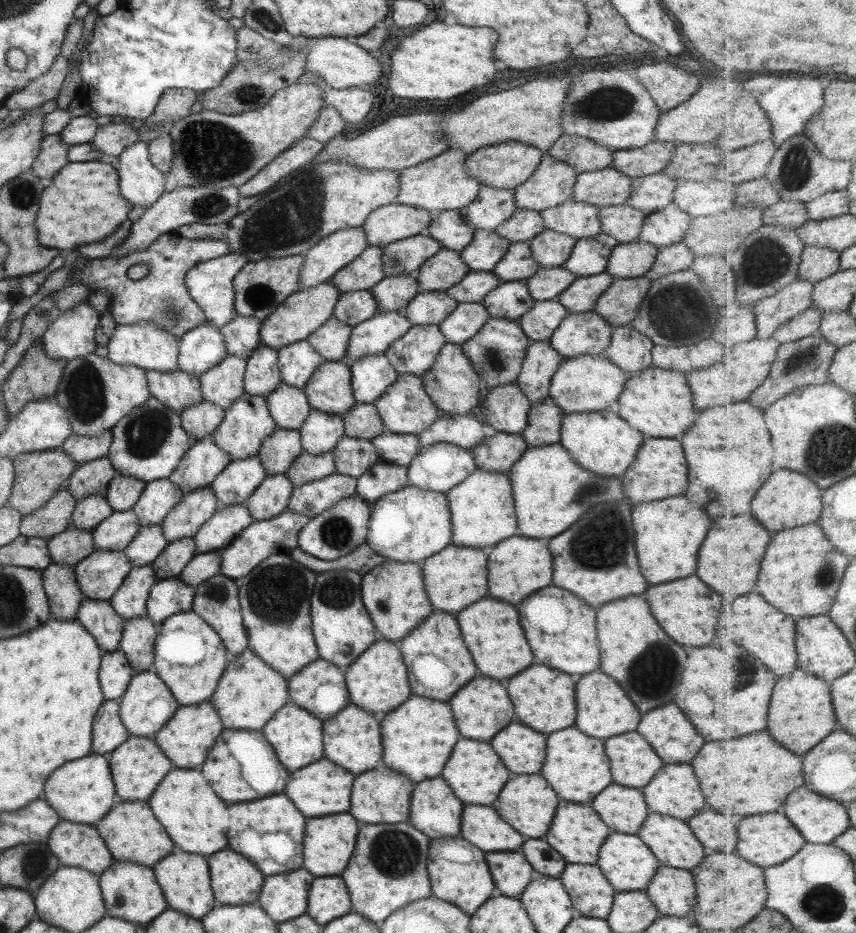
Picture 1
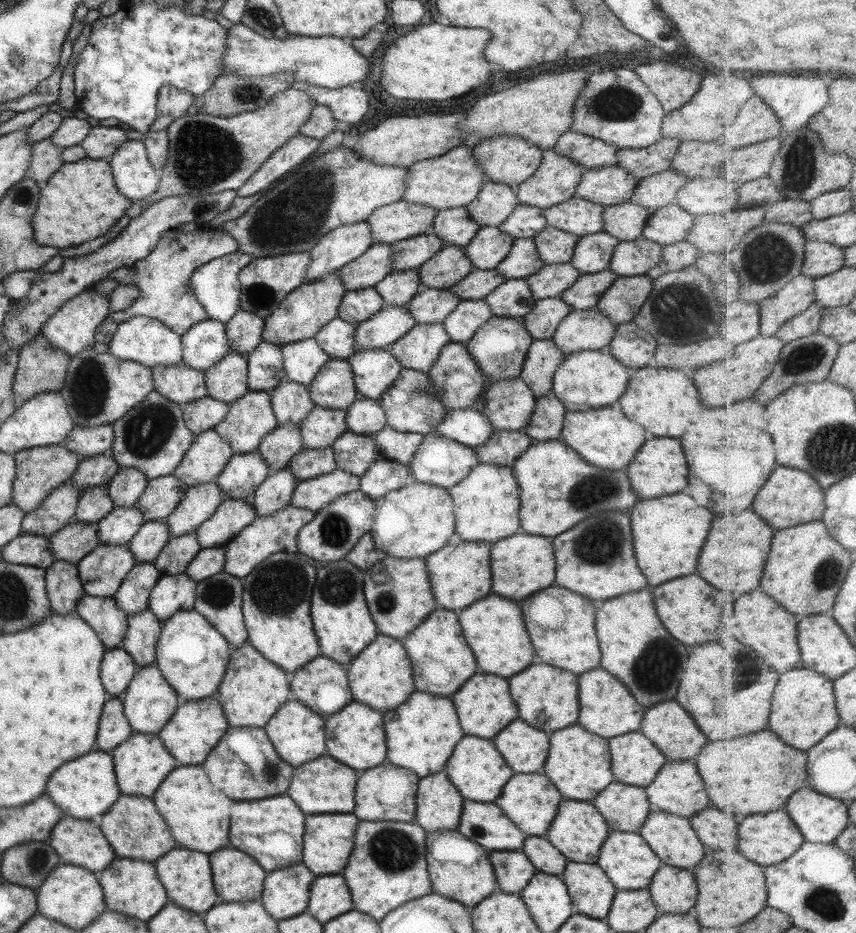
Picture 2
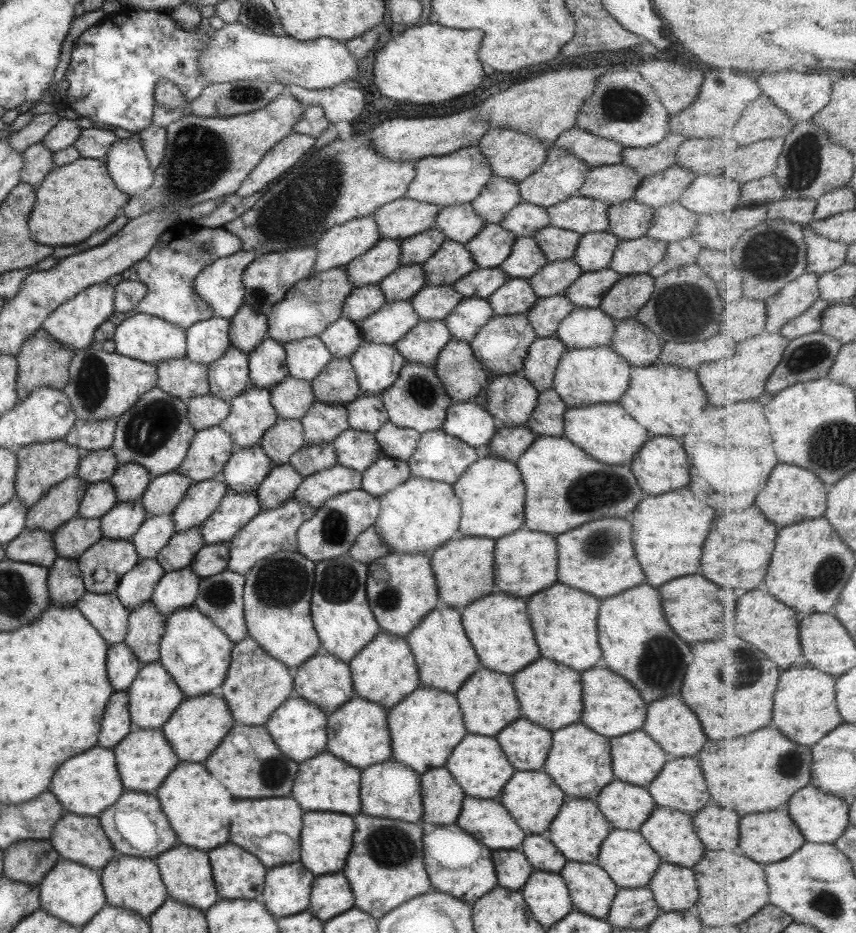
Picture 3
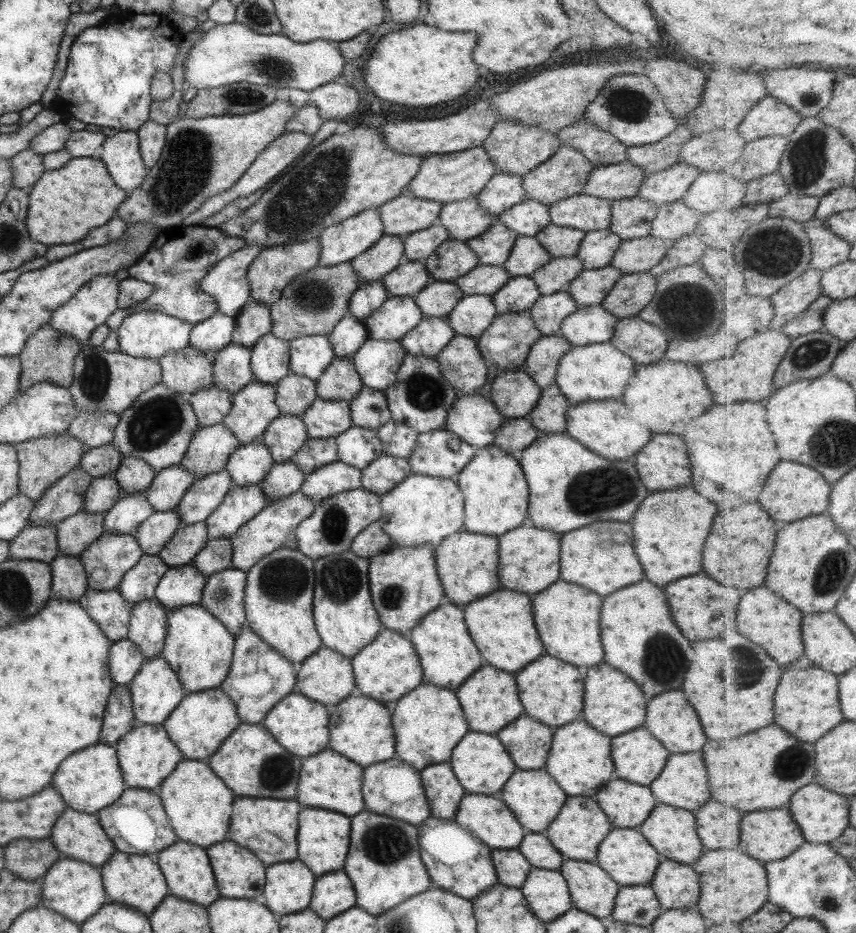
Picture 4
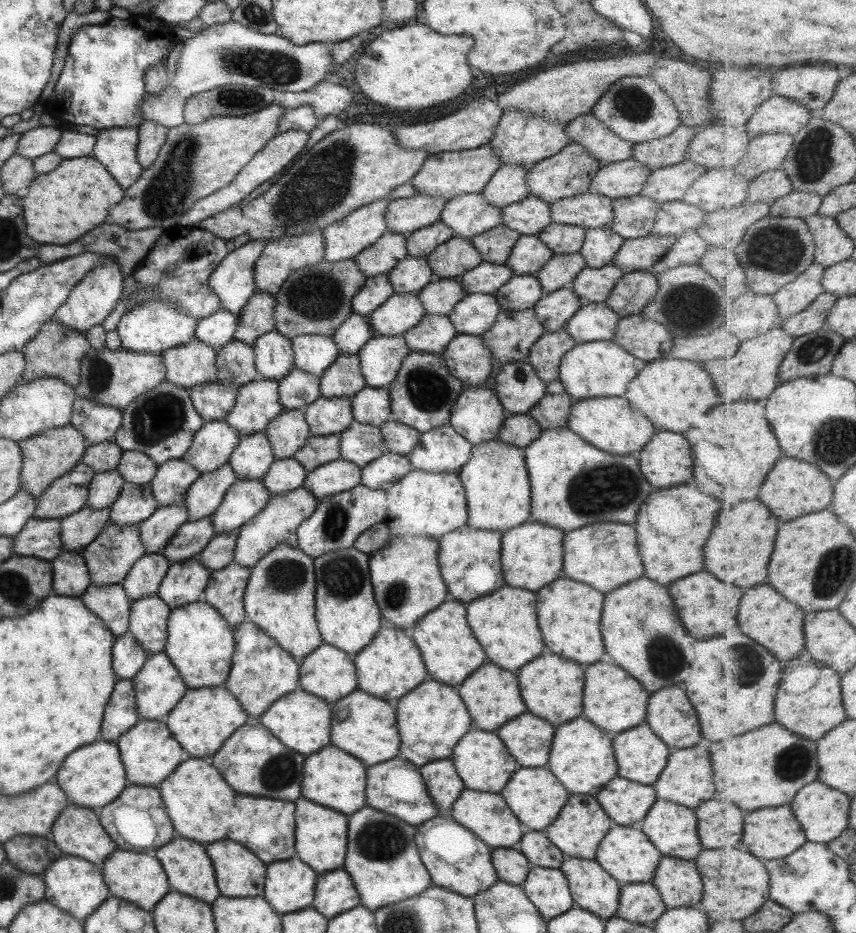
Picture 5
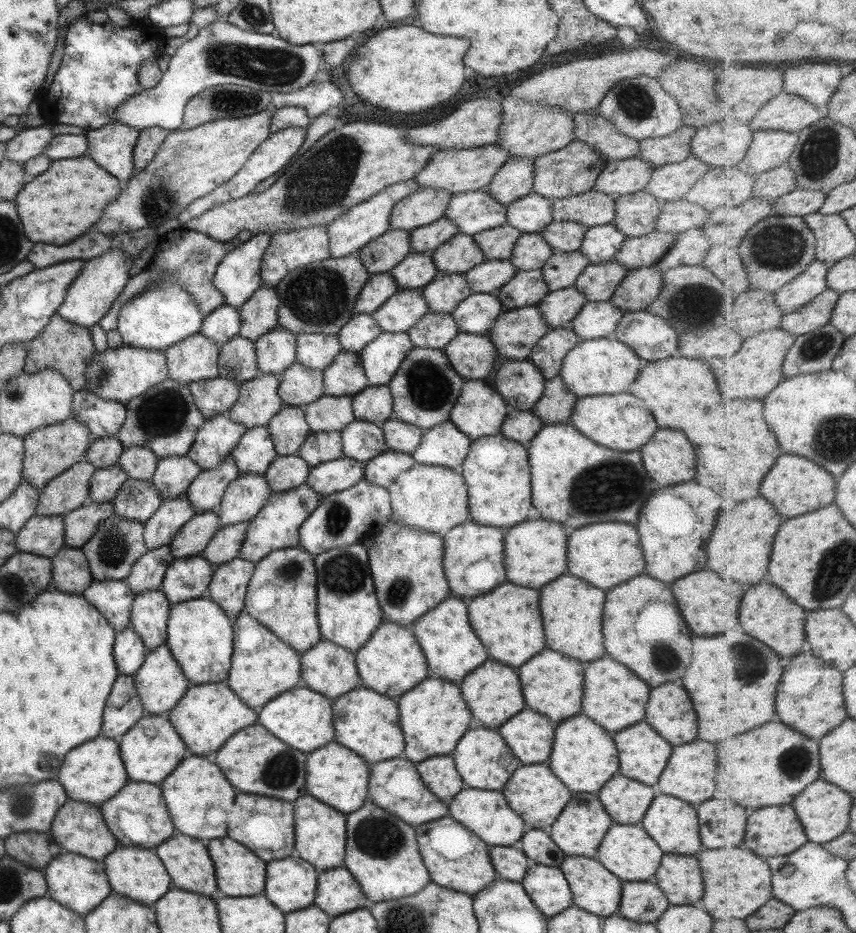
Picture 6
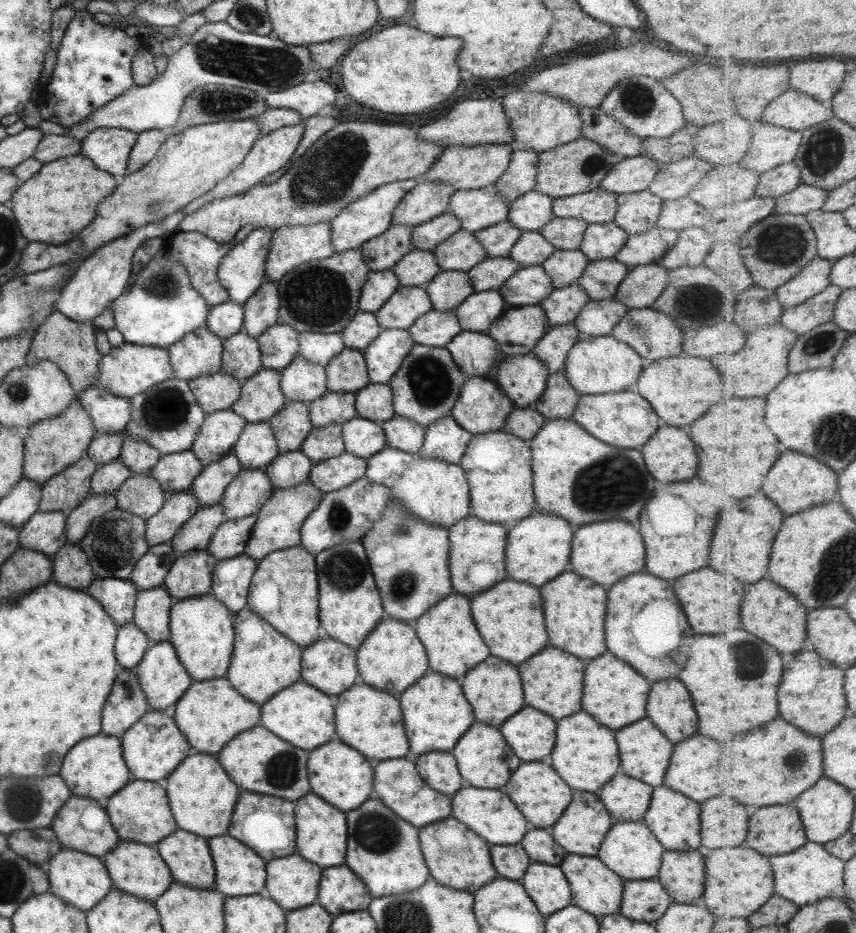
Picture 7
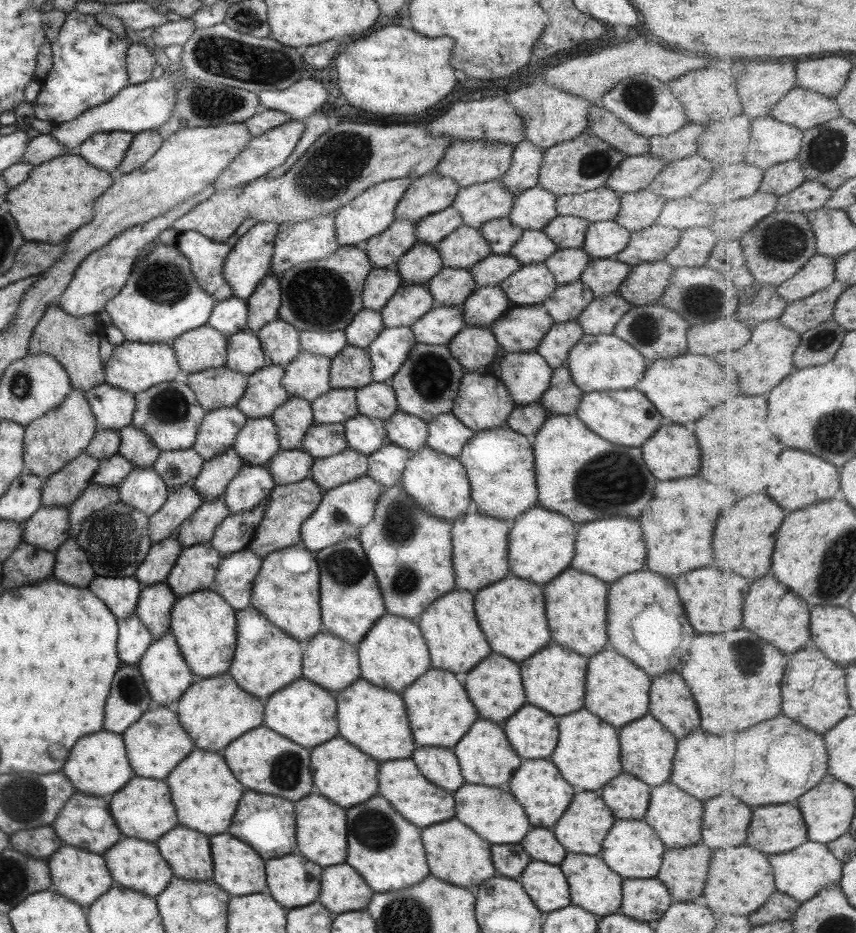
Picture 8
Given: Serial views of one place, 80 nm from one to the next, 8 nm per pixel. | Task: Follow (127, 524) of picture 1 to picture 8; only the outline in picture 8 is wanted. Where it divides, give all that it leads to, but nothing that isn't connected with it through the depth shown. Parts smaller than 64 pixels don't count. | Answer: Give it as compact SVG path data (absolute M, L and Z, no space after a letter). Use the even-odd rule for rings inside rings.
M135 467L116 489L119 501L150 517L163 506L170 488L152 467Z

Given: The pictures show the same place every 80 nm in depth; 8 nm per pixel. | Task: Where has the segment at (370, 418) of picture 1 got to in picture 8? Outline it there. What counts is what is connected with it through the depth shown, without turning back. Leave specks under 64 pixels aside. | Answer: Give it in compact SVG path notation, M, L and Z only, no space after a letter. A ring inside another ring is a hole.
M373 382L355 389L359 415L385 421L397 411L395 392L389 382Z

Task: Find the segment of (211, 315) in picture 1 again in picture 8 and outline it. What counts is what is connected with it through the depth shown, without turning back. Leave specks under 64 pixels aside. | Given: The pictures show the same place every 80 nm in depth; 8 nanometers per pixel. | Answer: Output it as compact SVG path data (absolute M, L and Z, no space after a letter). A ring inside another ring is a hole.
M256 222L253 228L250 228L241 238L237 239L229 254L225 255L222 275L223 280L229 285L233 297L246 300L250 294L253 294L258 282L269 274L270 258L277 227L278 224L275 222Z

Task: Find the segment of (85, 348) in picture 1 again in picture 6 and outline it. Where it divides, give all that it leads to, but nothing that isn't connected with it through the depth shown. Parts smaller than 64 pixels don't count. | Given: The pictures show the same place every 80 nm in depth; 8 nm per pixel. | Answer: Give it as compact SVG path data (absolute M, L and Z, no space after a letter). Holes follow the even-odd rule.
M110 250L101 256L88 259L79 276L71 283L71 286L68 286L56 314L71 324L87 329L98 324L127 284L129 266L129 259L120 250Z

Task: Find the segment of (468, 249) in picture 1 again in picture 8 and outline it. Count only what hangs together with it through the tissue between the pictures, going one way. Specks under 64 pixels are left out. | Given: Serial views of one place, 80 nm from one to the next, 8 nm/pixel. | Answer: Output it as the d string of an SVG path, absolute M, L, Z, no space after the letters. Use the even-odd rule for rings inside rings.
M508 217L485 222L478 231L488 244L491 255L509 255L522 233L522 229L517 228Z

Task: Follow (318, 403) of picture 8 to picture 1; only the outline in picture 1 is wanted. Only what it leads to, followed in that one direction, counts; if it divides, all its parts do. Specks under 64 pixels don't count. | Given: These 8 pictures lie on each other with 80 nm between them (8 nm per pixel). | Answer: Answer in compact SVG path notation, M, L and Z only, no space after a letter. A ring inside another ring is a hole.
M311 409L307 418L298 429L300 435L300 443L302 450L307 454L323 454L324 452L331 452L337 441L344 436L344 427L342 417L339 415L329 415L328 413L321 413Z

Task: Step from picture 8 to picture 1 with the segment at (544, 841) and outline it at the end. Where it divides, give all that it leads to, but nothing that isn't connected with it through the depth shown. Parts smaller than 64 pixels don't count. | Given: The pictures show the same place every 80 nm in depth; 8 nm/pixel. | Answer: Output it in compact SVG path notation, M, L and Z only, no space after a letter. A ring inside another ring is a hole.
M541 840L523 842L519 852L522 853L535 872L539 872L545 877L557 879L566 865L563 857L556 850L551 850Z

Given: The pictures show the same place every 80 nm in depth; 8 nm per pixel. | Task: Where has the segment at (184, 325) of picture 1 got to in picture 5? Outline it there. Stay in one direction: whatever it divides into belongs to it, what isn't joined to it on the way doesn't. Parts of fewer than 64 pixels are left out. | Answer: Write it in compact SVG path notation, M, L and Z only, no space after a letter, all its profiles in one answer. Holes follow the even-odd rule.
M173 226L164 229L151 250L130 274L135 282L139 283L140 288L130 292L127 298L118 300L115 308L100 325L105 331L115 330L121 315L127 310L133 310L134 307L141 306L144 302L158 298L176 306L178 310L191 318L207 318L220 309L217 295L207 286L208 274L218 262L221 262L222 258L226 257L228 252L235 250L238 246L243 246L247 241L247 235L225 240L195 226L188 228Z

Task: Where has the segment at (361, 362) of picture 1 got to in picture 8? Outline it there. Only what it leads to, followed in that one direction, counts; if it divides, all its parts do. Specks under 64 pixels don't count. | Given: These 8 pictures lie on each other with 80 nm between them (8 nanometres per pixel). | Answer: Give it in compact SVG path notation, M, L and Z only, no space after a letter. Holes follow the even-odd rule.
M384 327L366 348L373 382L389 382L415 344L410 327Z

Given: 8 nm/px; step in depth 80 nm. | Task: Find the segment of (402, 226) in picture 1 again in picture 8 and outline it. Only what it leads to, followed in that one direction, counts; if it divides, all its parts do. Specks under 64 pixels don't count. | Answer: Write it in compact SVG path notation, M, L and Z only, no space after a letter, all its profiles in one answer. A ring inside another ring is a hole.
M435 172L412 179L394 208L394 220L416 223L425 216L435 214L451 205L458 188L453 180Z

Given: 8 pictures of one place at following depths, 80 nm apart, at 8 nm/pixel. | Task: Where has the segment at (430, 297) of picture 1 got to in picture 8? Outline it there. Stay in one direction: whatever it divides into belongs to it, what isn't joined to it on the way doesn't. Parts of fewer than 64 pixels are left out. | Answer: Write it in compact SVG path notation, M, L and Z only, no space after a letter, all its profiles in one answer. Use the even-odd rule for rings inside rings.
M442 268L425 287L437 307L461 306L476 288L468 269L463 268Z

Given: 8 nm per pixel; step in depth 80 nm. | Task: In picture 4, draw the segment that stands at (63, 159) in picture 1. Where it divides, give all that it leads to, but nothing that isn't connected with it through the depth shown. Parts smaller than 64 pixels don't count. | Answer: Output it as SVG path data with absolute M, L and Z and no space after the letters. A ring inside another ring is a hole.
M25 149L10 158L13 169L12 187L21 190L31 190L31 186L39 180L41 172L45 170L42 154L37 154L34 150Z

